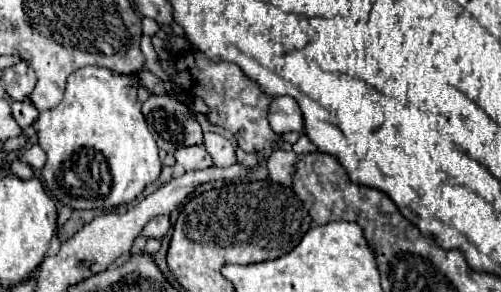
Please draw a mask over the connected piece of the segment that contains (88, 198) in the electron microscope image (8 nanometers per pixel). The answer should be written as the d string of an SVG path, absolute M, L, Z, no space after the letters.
M79 68L67 78L65 98L53 110L39 114L33 122L33 128L39 138L39 146L47 154L47 164L41 174L45 178L49 194L71 208L115 208L121 204L133 202L147 184L157 180L161 174L161 162L157 156L157 142L151 136L147 122L141 114L141 102L137 90L141 88L137 76L115 74L109 68Z

